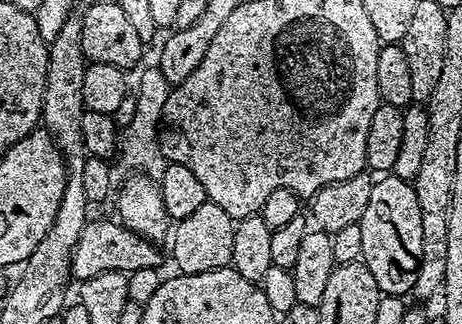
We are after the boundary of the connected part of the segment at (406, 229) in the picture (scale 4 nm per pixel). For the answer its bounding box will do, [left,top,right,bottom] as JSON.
[358,175,421,297]

